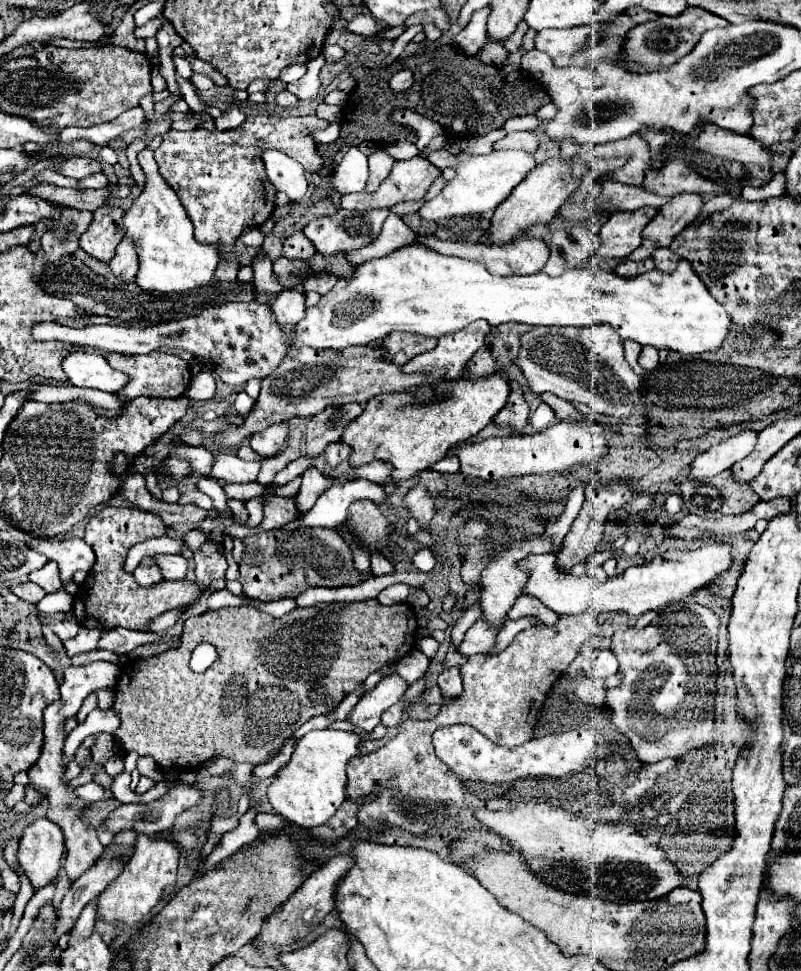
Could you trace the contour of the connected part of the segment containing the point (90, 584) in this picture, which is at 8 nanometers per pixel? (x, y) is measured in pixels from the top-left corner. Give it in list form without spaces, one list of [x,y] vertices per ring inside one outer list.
[[[103,508],[97,516],[93,516],[85,526],[85,542],[93,548],[97,562],[87,574],[85,582],[79,586],[73,602],[73,616],[85,628],[95,630],[111,630],[111,628],[129,628],[147,632],[147,624],[161,616],[167,610],[177,606],[195,604],[201,598],[201,588],[189,580],[163,580],[153,588],[141,588],[131,574],[123,570],[123,563],[129,549],[136,543],[165,536],[165,524],[157,514],[133,510],[133,508]]]

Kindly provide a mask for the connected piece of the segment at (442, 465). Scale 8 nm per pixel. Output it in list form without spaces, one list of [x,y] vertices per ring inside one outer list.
[[[447,454],[443,460],[433,464],[433,470],[435,472],[457,472],[459,470],[459,460],[457,460],[457,456]]]

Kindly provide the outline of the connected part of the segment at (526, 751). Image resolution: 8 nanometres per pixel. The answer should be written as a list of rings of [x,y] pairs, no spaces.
[[[445,726],[433,734],[433,746],[437,758],[447,764],[463,780],[483,780],[489,784],[495,782],[513,782],[527,776],[551,776],[563,778],[577,774],[583,768],[583,760],[589,760],[597,750],[597,738],[581,728],[563,734],[547,734],[533,738],[517,748],[503,748],[481,736],[475,728],[465,726]]]

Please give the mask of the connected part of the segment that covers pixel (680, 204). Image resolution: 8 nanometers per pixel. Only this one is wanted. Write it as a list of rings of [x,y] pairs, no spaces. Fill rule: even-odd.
[[[681,194],[675,196],[669,204],[663,206],[663,214],[661,210],[655,214],[653,222],[649,222],[643,230],[643,242],[641,246],[627,256],[627,260],[647,260],[651,258],[651,254],[657,248],[665,248],[673,242],[673,238],[695,220],[695,216],[699,214],[703,206],[701,196],[697,194]]]

